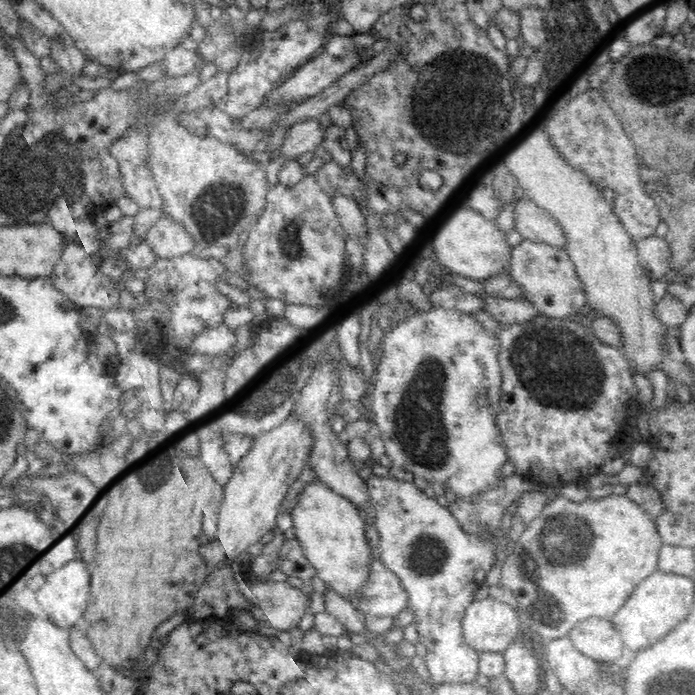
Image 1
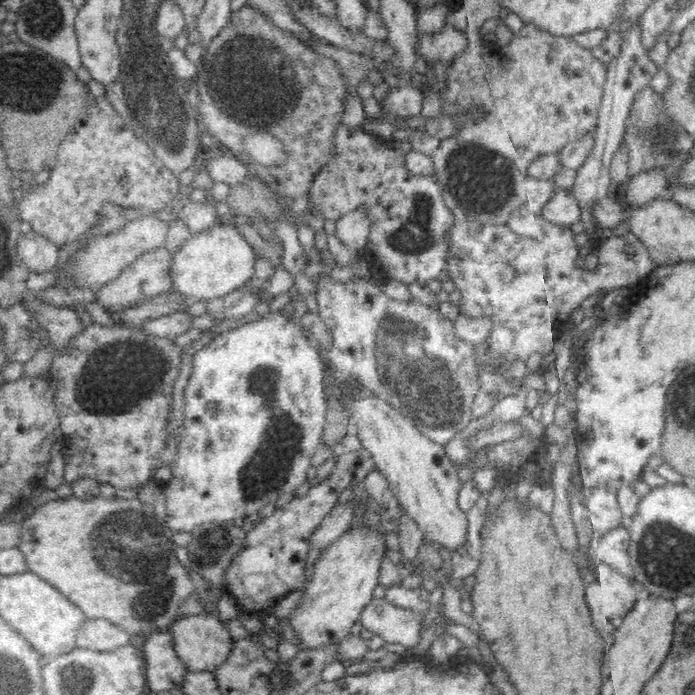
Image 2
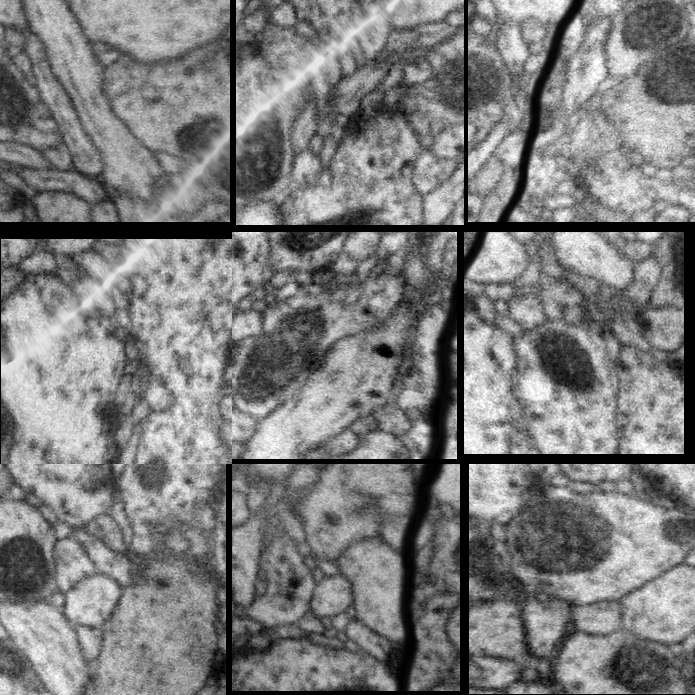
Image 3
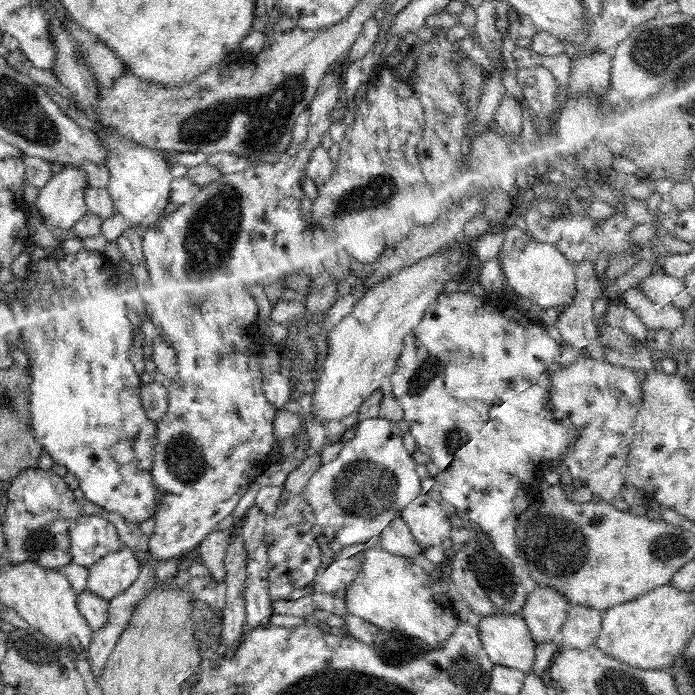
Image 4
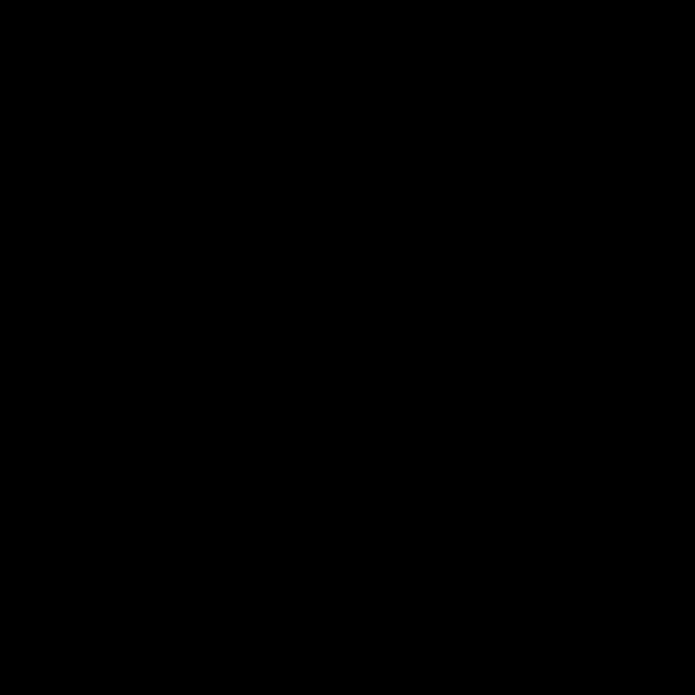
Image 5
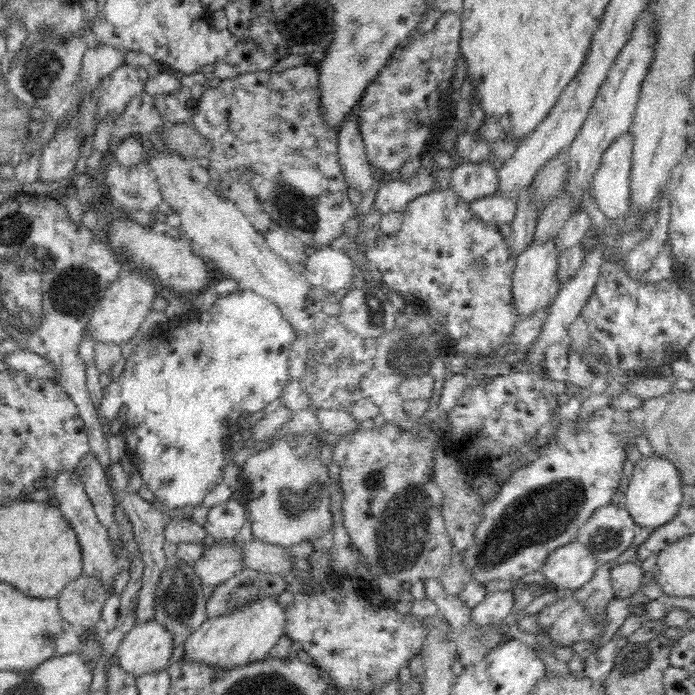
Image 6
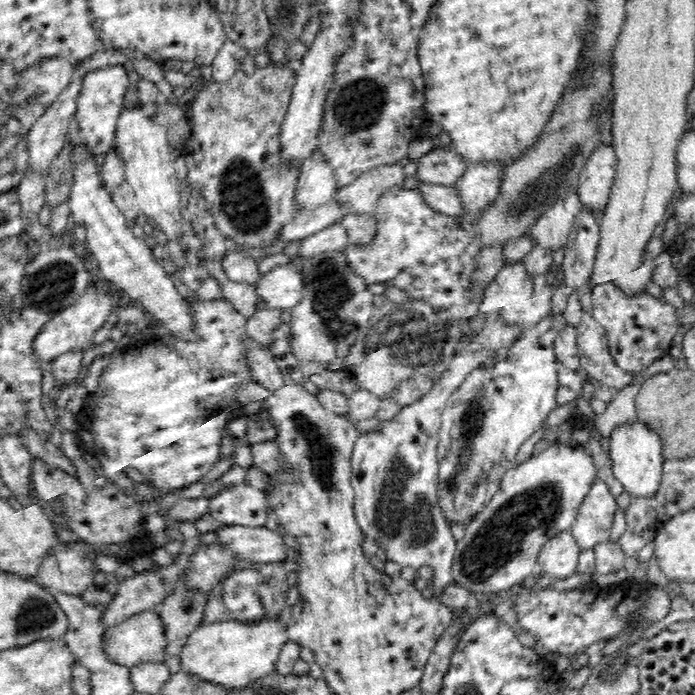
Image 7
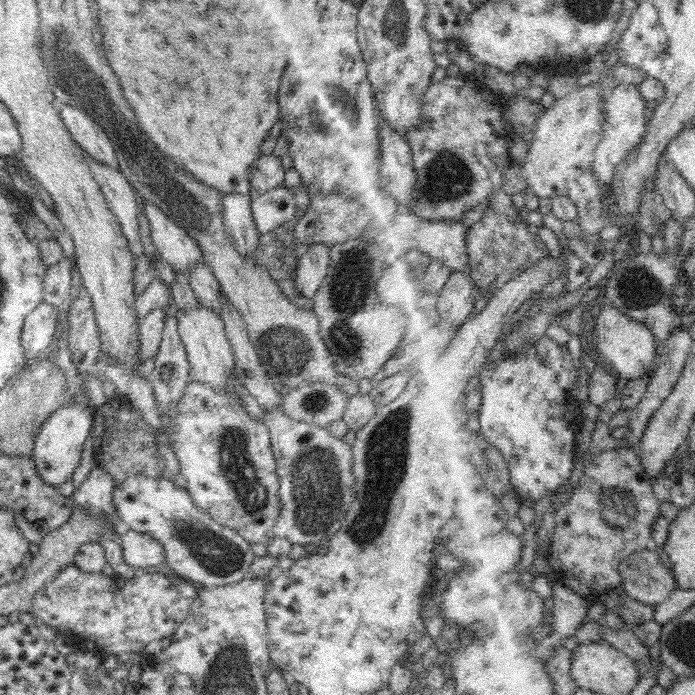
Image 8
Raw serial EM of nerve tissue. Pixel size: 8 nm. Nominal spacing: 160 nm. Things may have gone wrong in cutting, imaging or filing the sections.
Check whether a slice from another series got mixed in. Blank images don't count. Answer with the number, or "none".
none

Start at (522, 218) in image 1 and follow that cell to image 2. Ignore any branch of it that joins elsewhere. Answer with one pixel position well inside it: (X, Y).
(102, 261)

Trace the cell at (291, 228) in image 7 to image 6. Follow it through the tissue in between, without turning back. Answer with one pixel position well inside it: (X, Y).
(392, 196)

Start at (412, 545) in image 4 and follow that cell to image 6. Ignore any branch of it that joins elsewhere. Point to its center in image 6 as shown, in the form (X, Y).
(215, 564)

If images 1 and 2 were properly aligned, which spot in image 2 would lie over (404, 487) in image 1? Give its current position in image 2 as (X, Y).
(295, 506)

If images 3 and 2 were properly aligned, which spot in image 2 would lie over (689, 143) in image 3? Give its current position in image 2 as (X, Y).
(2, 152)

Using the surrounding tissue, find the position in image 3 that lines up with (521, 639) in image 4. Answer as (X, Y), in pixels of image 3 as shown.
(528, 634)

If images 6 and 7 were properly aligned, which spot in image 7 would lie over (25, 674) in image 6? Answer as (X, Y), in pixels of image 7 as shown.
(21, 648)

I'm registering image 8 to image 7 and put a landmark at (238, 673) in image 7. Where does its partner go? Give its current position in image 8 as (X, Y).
(477, 682)

